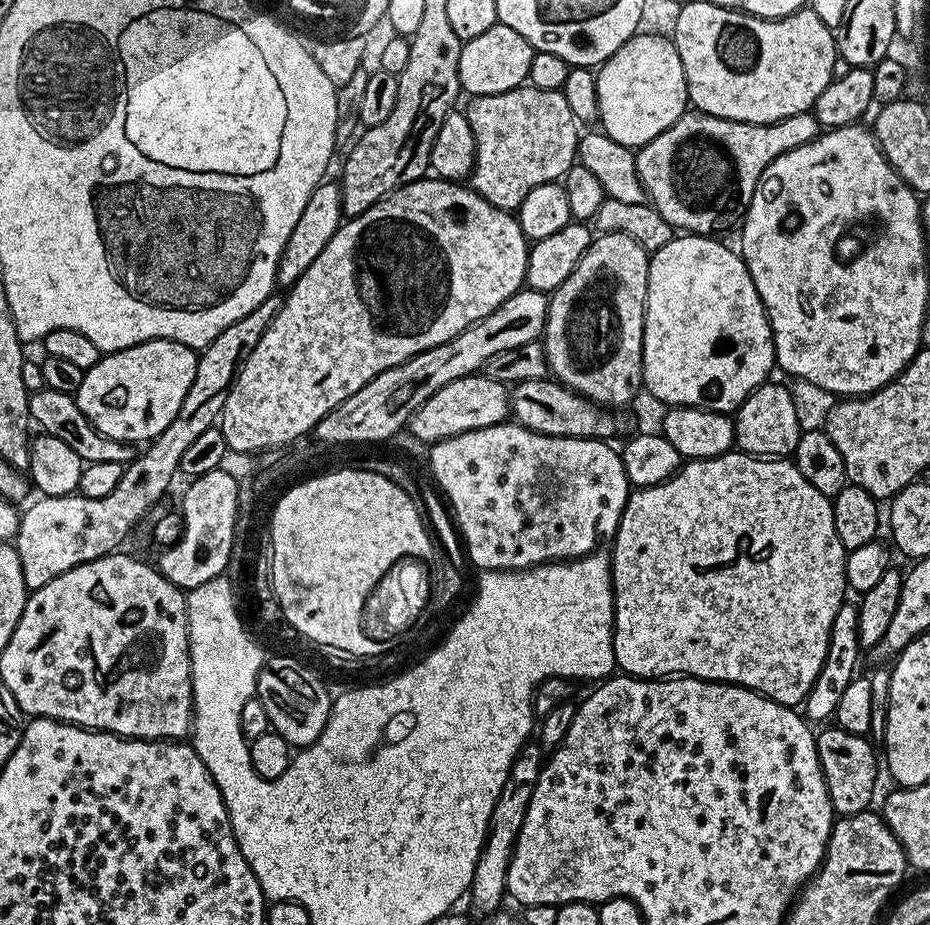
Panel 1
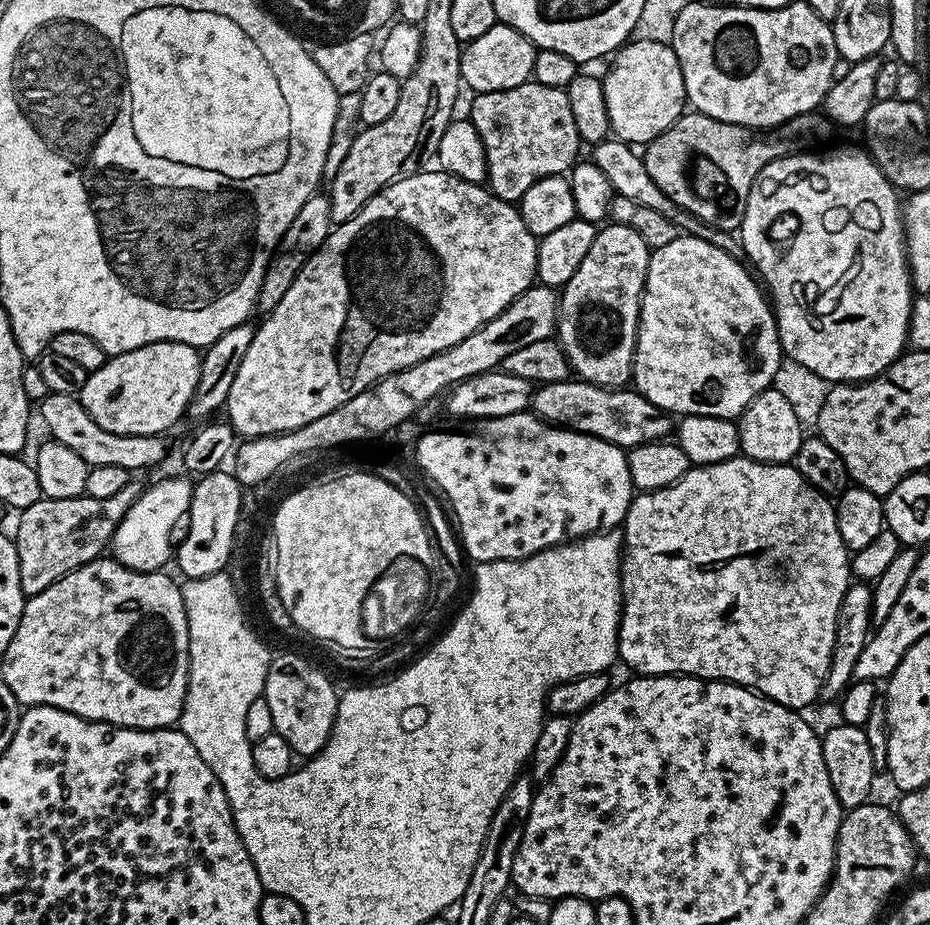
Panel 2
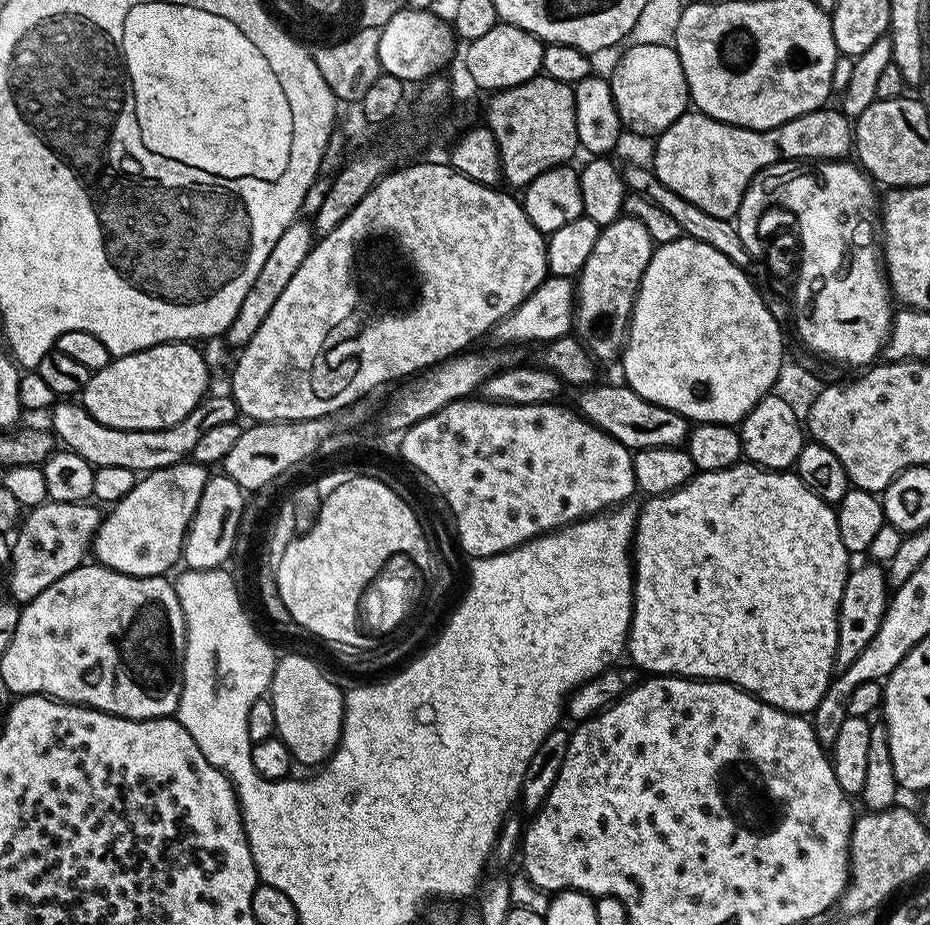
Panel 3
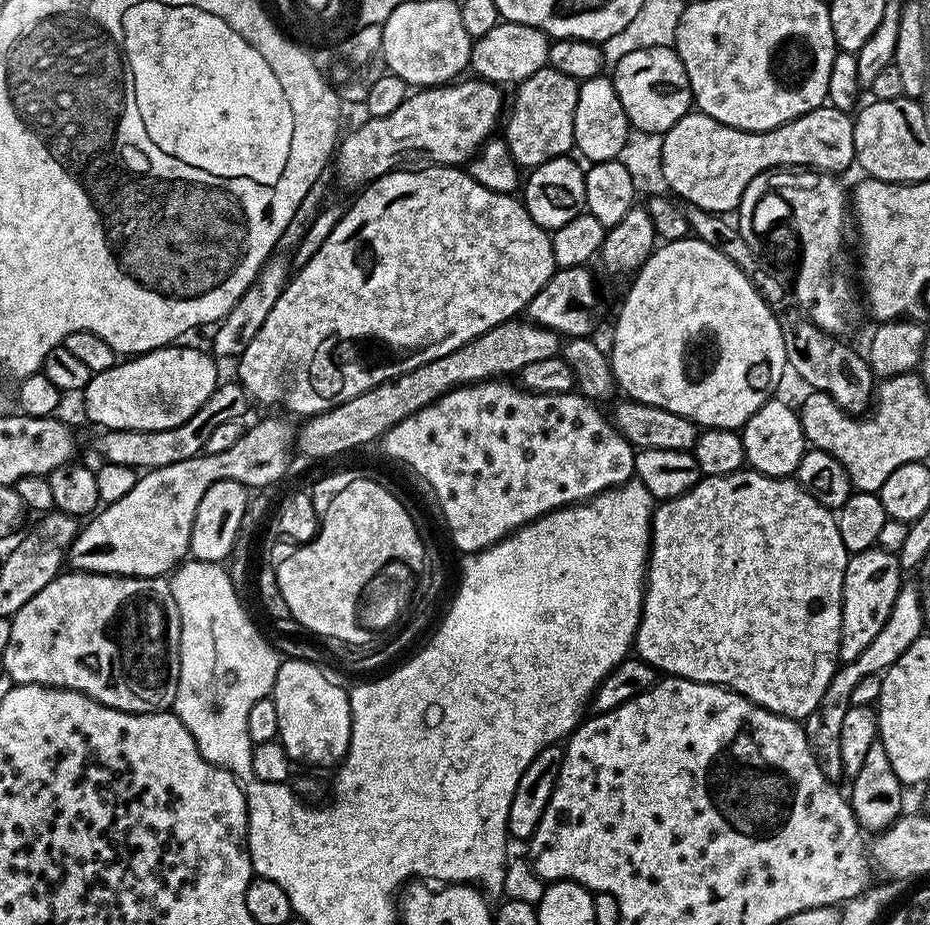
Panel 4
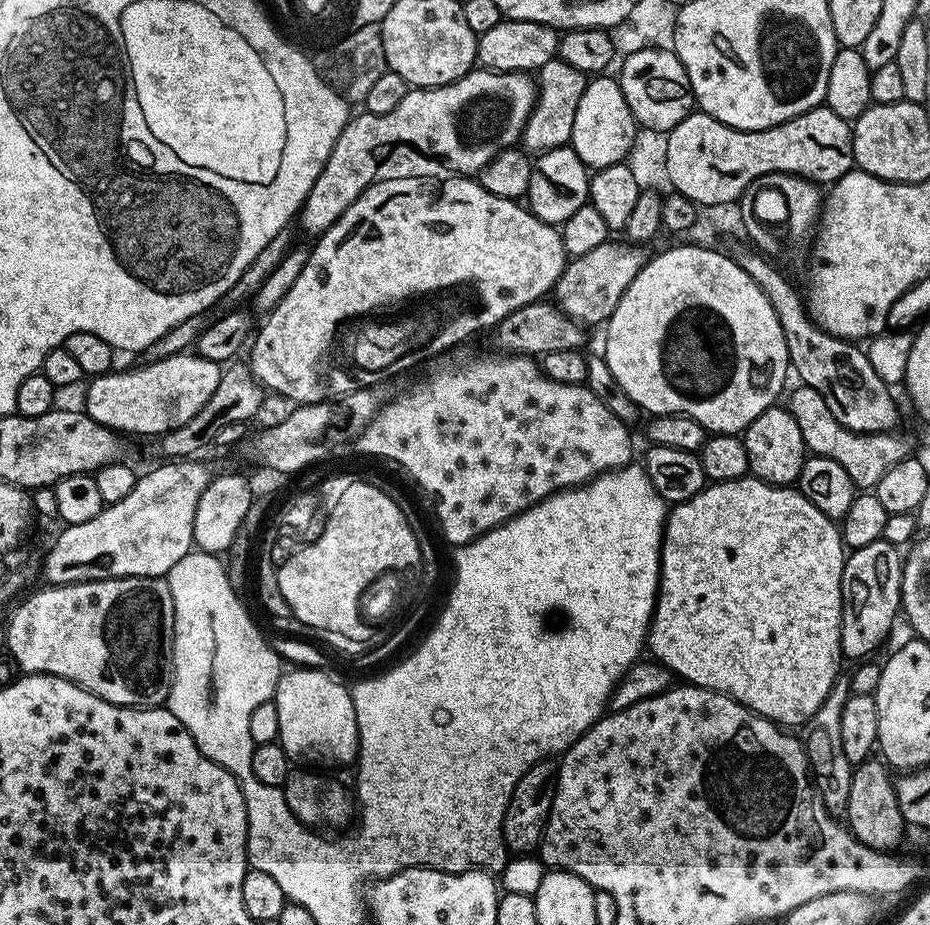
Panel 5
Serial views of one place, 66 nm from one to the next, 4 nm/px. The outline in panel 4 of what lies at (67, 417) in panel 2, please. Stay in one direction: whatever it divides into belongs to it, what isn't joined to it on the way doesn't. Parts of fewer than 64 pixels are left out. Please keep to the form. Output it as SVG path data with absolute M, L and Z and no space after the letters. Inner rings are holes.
M238 382L232 384L217 383L216 388L206 398L204 405L197 412L190 414L186 422L174 426L170 430L111 430L101 431L96 440L96 448L104 455L103 459L110 464L118 466L130 466L137 470L151 470L162 466L174 466L174 462L186 462L186 458L194 458L201 455L206 446L206 438L217 426L223 426L225 422L231 422L233 418L247 417L250 397Z

